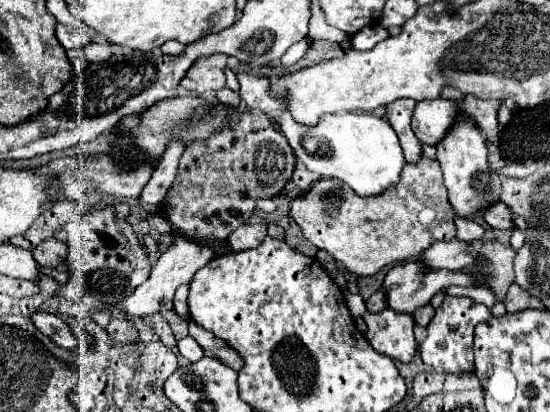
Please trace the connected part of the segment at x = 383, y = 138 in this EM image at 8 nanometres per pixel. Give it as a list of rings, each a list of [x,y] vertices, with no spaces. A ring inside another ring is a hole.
[[[283,111],[281,131],[287,137],[289,145],[295,151],[295,157],[303,161],[303,165],[323,177],[335,177],[347,183],[361,197],[381,195],[385,189],[399,181],[399,173],[407,163],[403,157],[403,149],[399,145],[399,137],[393,131],[391,123],[369,115],[369,113],[339,113],[327,115],[321,119],[319,127],[299,127],[291,119],[289,111]],[[305,139],[317,139],[319,147],[315,151],[307,151],[303,147]]]

